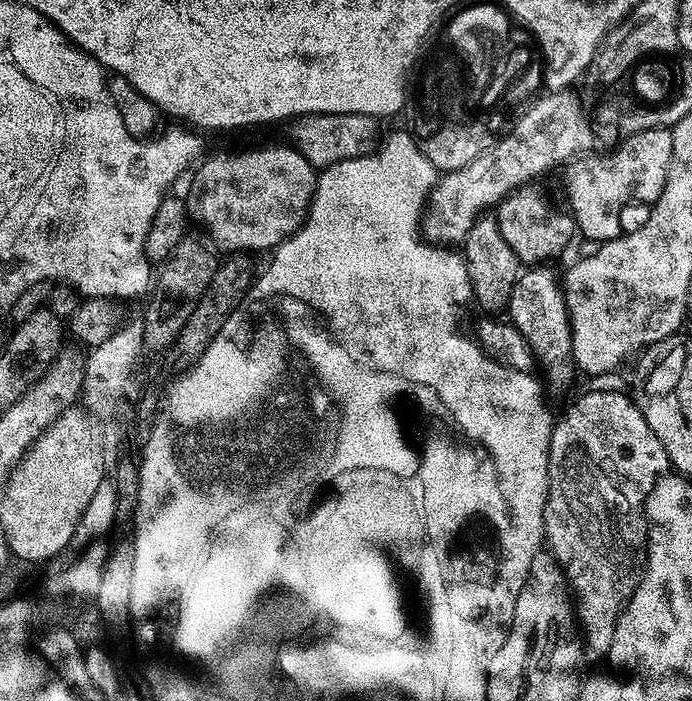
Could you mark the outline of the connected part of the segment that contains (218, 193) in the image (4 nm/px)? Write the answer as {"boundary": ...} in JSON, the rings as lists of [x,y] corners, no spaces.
{"boundary":[[[260,144],[257,148],[240,148],[237,152],[216,152],[213,156],[205,155],[199,161],[196,177],[192,180],[190,208],[195,219],[197,216],[208,227],[207,235],[217,249],[225,248],[228,254],[257,254],[263,248],[275,250],[304,223],[312,195],[316,192],[318,172],[299,148],[288,144]]]}

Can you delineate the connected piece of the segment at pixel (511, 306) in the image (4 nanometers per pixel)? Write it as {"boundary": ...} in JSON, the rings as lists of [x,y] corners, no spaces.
{"boundary":[[[532,266],[521,271],[518,282],[506,305],[507,319],[520,331],[522,338],[538,357],[542,368],[556,384],[568,384],[574,373],[572,359],[572,319],[568,316],[568,302],[564,297],[561,277],[552,266]]]}

